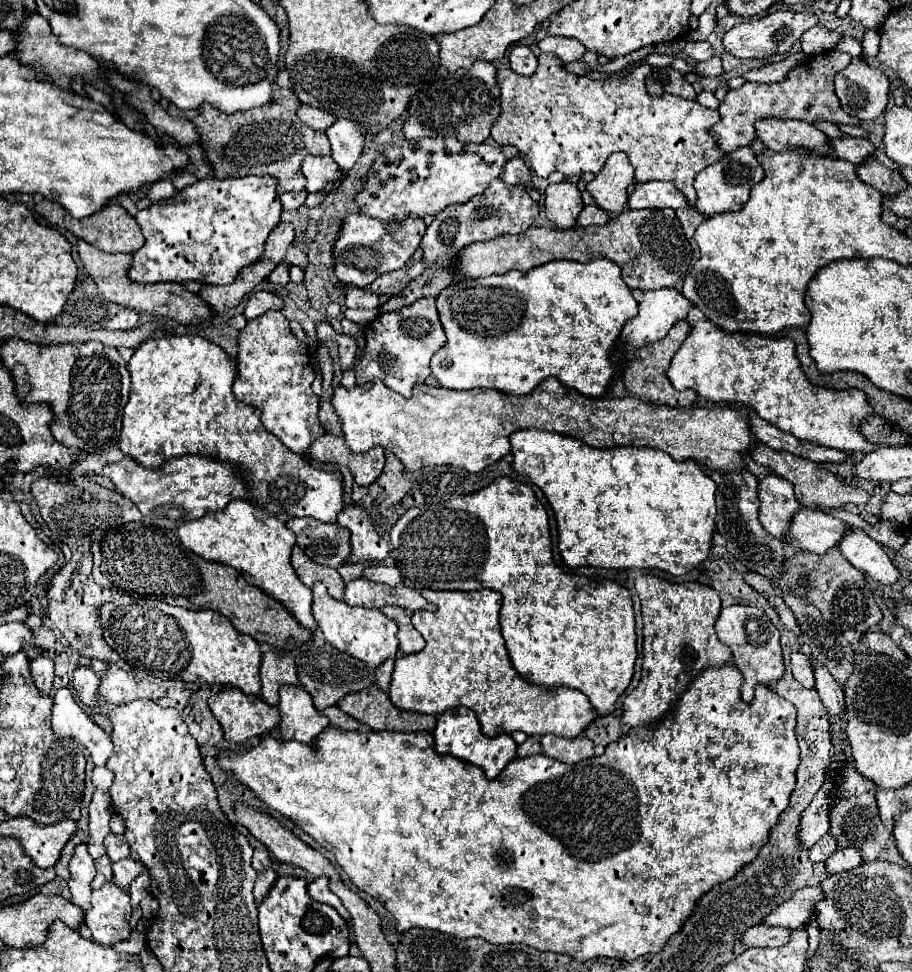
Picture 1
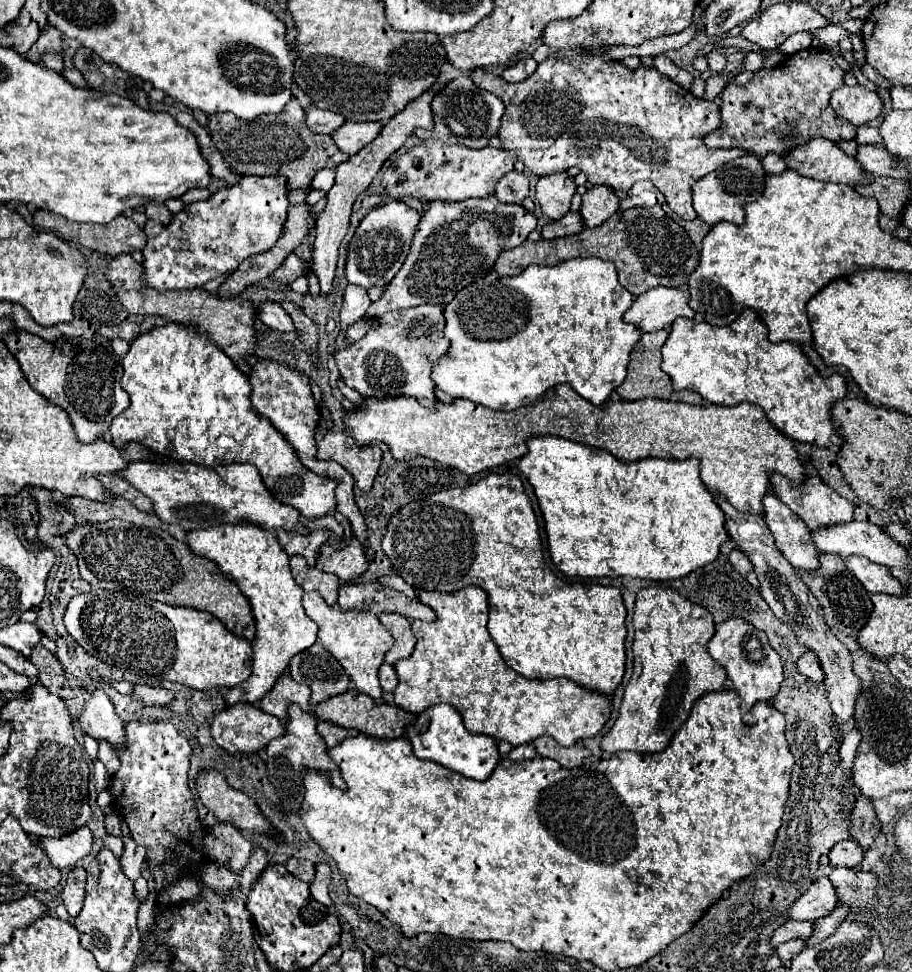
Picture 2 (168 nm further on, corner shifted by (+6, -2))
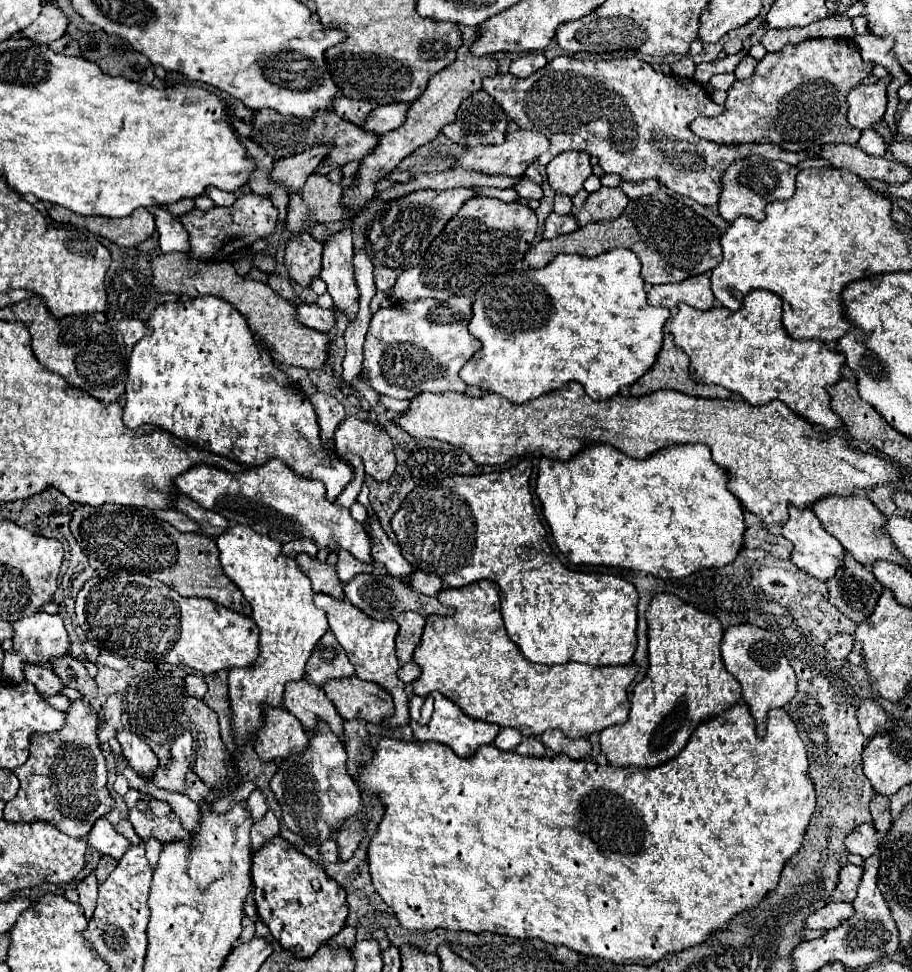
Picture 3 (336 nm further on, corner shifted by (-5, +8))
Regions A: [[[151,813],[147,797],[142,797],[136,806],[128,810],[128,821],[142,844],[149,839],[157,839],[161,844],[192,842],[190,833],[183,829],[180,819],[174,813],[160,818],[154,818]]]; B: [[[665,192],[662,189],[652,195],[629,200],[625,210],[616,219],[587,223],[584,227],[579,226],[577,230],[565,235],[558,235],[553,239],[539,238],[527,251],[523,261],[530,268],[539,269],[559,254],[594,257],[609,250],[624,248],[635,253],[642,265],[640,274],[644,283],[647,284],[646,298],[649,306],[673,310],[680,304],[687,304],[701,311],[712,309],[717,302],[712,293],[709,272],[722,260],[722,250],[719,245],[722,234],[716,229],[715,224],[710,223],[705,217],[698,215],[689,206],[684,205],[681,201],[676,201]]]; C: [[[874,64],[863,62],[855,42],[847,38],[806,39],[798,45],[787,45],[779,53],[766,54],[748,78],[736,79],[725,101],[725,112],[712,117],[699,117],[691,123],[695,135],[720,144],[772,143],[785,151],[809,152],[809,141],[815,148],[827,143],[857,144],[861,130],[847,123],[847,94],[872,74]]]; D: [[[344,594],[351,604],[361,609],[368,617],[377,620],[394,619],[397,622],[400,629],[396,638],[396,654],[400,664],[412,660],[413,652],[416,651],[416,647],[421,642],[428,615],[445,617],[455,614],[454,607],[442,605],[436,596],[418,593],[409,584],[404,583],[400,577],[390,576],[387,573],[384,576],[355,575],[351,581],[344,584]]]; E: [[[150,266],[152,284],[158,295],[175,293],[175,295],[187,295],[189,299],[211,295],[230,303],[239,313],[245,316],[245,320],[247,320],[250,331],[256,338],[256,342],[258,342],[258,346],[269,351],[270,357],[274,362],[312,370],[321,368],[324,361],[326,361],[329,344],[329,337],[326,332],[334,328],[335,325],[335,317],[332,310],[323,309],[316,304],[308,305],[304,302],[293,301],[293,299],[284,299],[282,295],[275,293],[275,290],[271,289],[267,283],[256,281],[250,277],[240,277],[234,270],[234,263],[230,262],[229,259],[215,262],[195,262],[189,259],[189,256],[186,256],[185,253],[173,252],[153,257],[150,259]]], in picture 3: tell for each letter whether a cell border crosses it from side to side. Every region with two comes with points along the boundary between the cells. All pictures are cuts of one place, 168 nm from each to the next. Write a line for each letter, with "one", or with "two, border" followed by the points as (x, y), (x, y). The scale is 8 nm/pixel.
A: one
B: two, border (708, 274), (701, 273), (689, 276), (679, 282), (653, 284), (647, 287)
C: one
D: two, border (393, 618), (404, 610), (414, 610), (425, 618)
E: two, border (295, 301), (294, 316), (306, 326), (325, 332)

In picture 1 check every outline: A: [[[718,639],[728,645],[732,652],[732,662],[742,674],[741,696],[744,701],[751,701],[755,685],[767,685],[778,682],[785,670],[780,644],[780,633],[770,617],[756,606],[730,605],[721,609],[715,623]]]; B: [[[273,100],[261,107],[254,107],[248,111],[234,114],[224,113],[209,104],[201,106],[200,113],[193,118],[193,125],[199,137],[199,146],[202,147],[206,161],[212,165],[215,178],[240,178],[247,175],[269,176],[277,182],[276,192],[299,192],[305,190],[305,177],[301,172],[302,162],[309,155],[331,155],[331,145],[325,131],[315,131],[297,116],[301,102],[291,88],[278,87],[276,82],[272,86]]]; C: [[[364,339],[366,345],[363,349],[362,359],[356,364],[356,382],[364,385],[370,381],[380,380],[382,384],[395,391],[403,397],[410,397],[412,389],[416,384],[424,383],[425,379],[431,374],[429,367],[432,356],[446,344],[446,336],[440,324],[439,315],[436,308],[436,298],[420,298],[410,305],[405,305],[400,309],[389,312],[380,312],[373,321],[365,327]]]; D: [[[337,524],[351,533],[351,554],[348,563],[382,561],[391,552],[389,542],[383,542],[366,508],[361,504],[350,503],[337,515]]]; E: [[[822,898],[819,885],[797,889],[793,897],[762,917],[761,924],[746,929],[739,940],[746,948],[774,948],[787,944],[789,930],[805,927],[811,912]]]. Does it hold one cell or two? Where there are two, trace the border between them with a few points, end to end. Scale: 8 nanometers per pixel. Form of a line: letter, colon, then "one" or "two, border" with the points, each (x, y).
A: one
B: one
C: one
D: one
E: two, border (761, 924), (768, 924), (773, 927), (783, 926), (788, 930)

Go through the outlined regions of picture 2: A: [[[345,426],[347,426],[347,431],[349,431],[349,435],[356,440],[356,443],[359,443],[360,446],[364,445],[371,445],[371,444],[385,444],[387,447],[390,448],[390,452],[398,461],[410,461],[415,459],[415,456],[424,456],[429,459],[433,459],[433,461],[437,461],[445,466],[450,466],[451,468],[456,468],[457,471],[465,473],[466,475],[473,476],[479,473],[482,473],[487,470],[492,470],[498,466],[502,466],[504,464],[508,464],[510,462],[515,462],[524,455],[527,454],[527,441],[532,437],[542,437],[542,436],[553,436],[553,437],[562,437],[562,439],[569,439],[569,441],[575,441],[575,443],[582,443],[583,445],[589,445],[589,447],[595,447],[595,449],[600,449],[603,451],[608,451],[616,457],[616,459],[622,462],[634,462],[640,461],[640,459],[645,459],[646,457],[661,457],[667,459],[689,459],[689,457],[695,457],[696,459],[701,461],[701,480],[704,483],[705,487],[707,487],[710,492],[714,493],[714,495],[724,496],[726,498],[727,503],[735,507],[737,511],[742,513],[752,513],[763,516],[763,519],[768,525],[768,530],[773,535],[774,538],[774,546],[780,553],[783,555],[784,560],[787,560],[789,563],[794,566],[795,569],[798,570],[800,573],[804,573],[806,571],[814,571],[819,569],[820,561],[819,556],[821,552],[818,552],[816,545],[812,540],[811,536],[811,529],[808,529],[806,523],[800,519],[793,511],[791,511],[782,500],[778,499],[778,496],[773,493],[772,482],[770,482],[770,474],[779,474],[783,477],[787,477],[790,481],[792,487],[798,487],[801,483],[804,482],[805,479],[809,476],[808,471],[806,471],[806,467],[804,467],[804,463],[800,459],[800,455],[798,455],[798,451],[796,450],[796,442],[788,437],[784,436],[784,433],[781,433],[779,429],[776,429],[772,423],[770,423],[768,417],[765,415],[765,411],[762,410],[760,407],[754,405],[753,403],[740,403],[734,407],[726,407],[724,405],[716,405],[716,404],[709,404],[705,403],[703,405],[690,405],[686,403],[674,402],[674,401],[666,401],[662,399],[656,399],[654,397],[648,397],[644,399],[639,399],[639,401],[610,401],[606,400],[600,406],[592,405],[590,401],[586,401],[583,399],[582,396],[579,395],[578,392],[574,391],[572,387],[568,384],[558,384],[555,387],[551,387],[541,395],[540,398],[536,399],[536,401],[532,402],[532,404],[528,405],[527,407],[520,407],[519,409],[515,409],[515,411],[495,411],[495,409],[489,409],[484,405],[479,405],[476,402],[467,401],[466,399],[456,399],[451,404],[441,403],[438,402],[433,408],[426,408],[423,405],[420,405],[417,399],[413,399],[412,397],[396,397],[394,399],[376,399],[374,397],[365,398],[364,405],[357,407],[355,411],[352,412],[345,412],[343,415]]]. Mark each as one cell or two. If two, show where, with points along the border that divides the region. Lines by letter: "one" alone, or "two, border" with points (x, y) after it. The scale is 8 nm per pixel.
A: two, border (772, 493), (766, 494), (762, 499), (763, 516)

